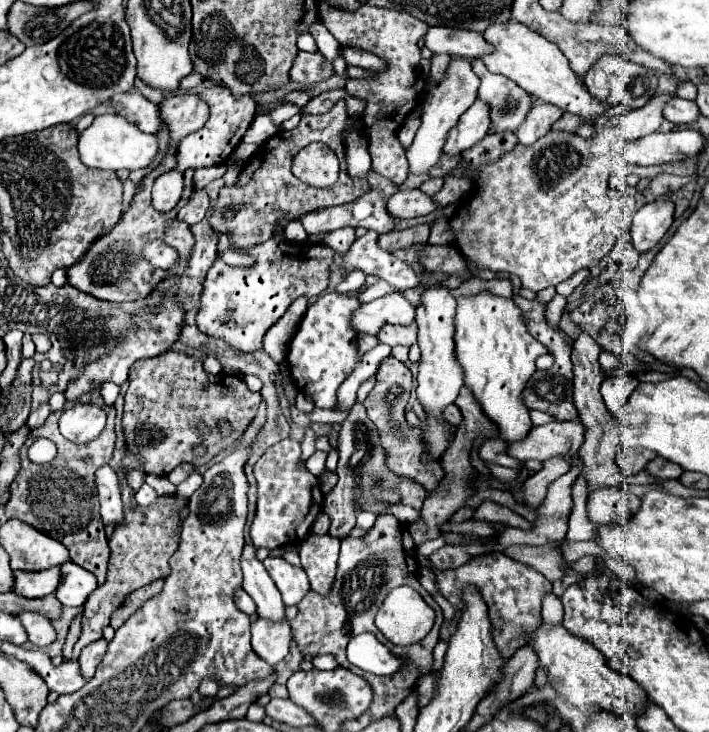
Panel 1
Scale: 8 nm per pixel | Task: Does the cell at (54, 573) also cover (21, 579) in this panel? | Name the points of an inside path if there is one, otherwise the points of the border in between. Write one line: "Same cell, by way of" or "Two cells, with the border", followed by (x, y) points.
Same cell, by way of (37, 589)

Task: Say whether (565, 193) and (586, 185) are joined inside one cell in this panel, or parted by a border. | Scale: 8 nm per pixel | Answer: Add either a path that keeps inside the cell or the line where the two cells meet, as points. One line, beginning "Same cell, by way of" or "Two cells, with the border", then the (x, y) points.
Same cell, by way of (576, 189)

